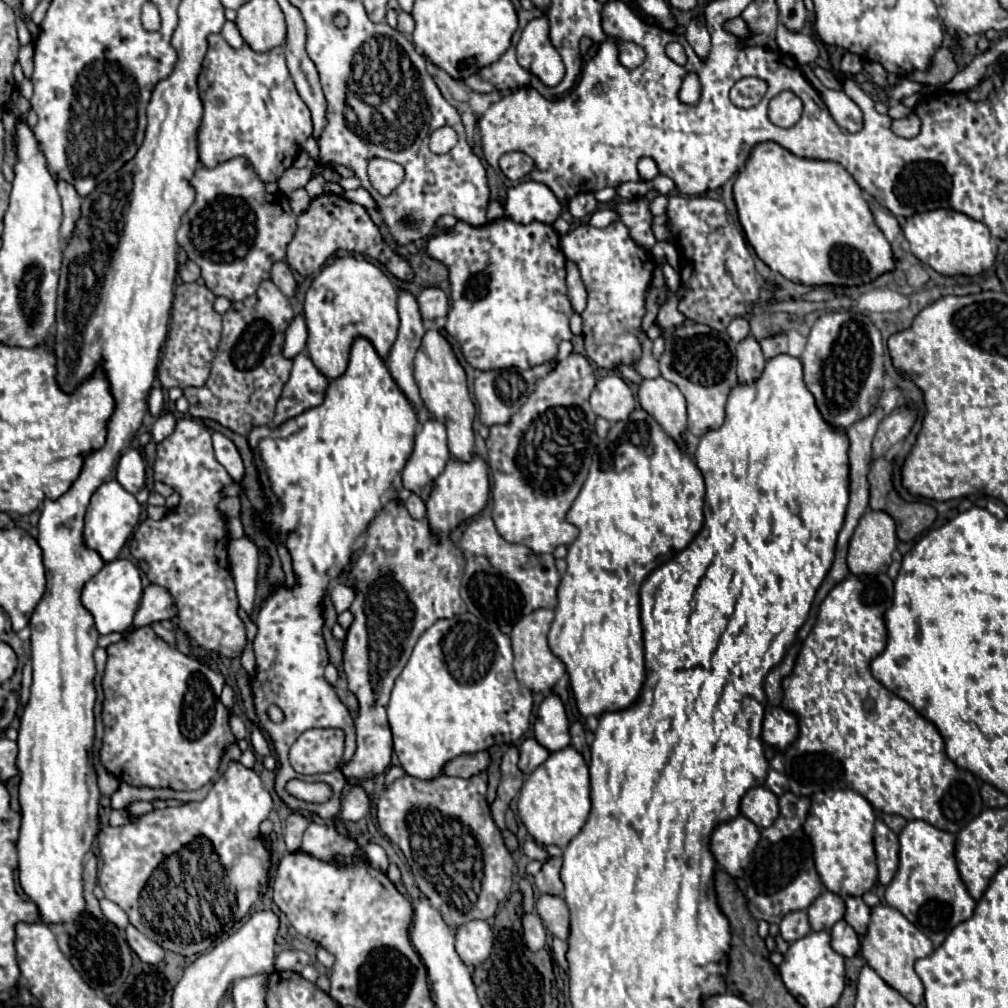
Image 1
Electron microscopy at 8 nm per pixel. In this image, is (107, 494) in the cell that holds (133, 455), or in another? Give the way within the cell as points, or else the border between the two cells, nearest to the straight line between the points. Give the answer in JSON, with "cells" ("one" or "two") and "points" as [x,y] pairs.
{"cells":"two","points":[[116,479],[127,492],[135,495]]}

